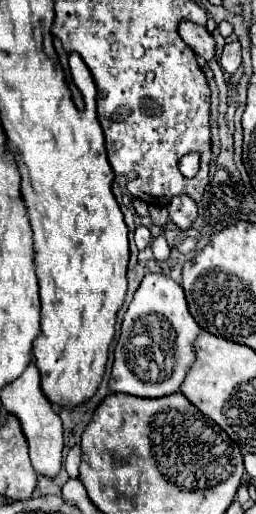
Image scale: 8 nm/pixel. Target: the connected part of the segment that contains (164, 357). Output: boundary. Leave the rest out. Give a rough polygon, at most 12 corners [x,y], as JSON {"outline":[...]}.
{"outline":[[146,274],[110,390],[178,392],[200,326],[182,286]]}

